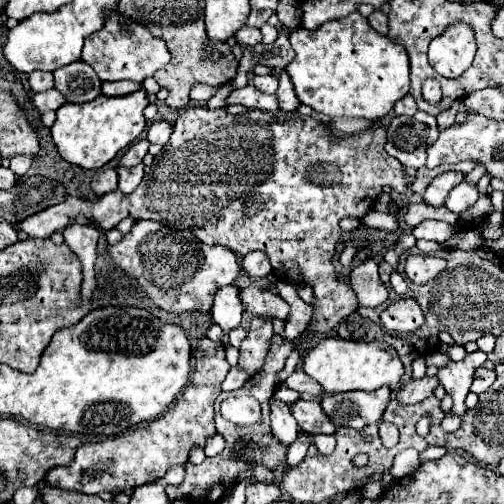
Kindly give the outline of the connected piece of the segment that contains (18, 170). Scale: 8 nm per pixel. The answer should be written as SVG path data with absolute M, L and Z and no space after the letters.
M14 156L12 160L10 160L10 170L16 174L16 176L24 176L26 172L28 172L28 168L30 168L30 158L28 156Z

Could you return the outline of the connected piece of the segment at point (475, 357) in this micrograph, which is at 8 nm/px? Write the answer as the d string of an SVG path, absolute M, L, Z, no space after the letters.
M476 350L474 354L466 354L460 362L450 362L442 368L438 368L438 378L444 390L454 398L454 408L446 416L462 416L466 410L466 394L470 392L474 370L480 368L486 362L486 354Z

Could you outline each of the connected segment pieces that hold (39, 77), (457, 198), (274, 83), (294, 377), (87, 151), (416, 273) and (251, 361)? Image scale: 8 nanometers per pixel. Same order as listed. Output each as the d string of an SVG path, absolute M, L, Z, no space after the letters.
M36 70L30 74L30 86L34 92L44 92L48 88L54 88L54 76L50 72Z
M460 182L456 188L450 190L444 206L452 212L464 212L468 206L472 206L478 200L478 196L480 196L480 192L478 192L476 184Z
M254 76L252 84L262 90L262 92L268 92L268 94L274 94L276 88L278 88L278 76Z
M296 368L286 380L284 384L290 388L290 390L296 390L296 392L310 392L310 394L324 394L324 390L320 390L320 384L316 380L310 380L302 368Z
M138 90L136 94L128 94L124 98L104 98L98 96L92 102L84 104L62 104L56 114L56 122L50 128L52 130L52 140L58 148L58 154L80 168L86 170L98 170L104 164L108 164L122 148L126 148L130 142L134 142L144 126L144 114L142 110L146 108L148 98L144 90Z
M418 254L418 256L408 256L404 272L406 276L416 282L416 284L426 284L428 280L436 278L446 266L444 258L438 256L428 256L428 254Z
M266 318L266 322L258 328L258 330L250 330L240 346L240 358L238 364L248 370L248 374L256 374L262 364L264 358L270 352L270 340L274 336L274 326L272 326L272 318Z

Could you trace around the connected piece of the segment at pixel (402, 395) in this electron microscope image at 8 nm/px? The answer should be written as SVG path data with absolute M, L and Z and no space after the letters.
M424 376L420 380L412 380L406 386L400 386L396 390L396 400L398 400L398 404L404 404L404 406L418 404L424 398L428 398L436 386L438 386L438 378L436 376L434 378Z

